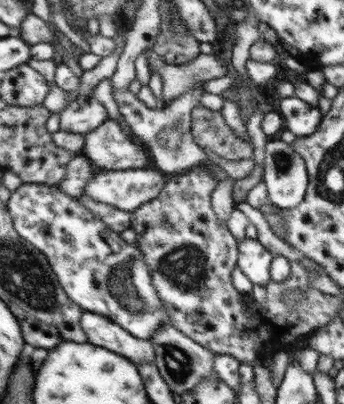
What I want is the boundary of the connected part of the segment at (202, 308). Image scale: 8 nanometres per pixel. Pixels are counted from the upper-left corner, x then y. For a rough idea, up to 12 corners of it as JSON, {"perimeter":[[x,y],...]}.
{"perimeter":[[205,167],[131,212],[170,323],[255,365],[279,321],[235,285]]}

